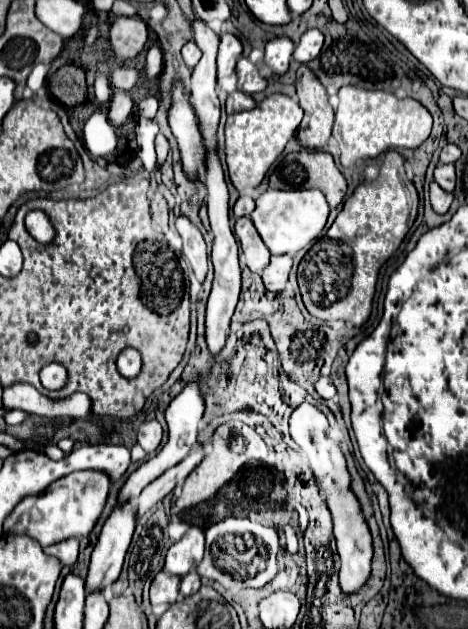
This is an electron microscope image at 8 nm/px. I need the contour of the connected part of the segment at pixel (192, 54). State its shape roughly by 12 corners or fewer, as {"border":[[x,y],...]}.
{"border":[[194,41],[184,45],[182,57],[190,69],[200,61],[198,45]]}

